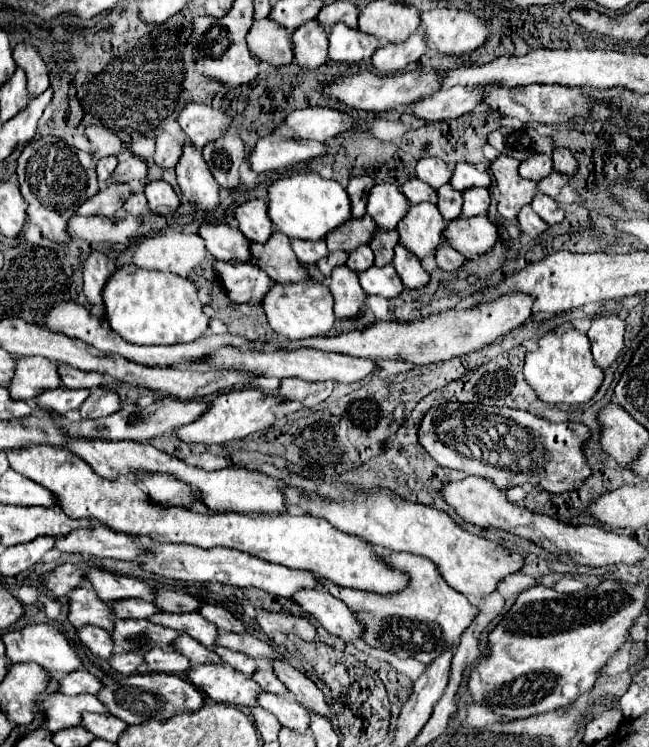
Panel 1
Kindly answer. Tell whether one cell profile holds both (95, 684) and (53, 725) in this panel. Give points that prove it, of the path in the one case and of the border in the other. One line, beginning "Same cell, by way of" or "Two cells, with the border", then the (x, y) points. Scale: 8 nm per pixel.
Two cells, with the border (60, 692), (68, 696), (82, 694), (91, 694), (97, 696)

